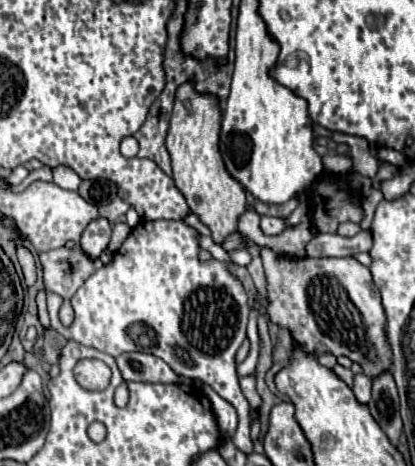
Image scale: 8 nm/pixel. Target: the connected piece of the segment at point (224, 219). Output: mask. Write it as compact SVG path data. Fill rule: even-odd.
M192 84L180 86L166 136L166 148L172 160L172 178L190 210L210 228L212 240L222 246L222 242L238 228L240 216L246 210L246 194L236 186L236 182L232 182L232 178L228 178L228 174L224 174L224 162L218 152L218 134L220 108L216 100L210 96L198 96Z

